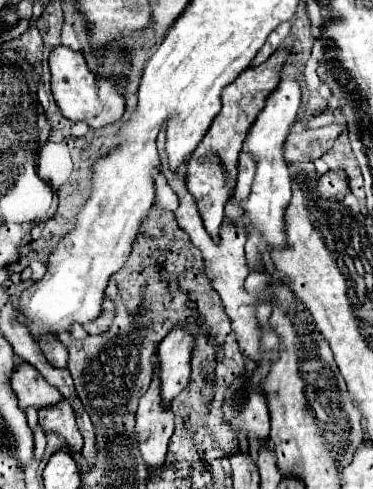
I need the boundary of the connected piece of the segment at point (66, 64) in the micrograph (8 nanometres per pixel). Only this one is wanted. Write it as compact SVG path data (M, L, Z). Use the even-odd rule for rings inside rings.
M57 47L49 55L49 67L51 67L51 89L53 97L63 113L65 119L71 121L85 121L93 129L101 129L105 125L111 125L123 117L125 111L125 99L121 95L121 87L115 87L111 79L97 77L87 69L85 57L69 47Z

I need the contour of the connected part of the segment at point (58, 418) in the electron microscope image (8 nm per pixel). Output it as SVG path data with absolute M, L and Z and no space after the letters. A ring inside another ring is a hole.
M61 399L57 405L51 405L51 407L41 407L39 425L43 427L45 433L59 433L67 441L67 447L71 451L75 451L75 453L81 451L83 437L77 429L75 413L67 399Z

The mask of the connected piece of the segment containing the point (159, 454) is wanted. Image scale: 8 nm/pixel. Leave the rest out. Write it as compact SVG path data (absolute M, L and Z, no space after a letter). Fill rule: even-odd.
M157 351L151 357L153 363L153 381L147 393L139 401L137 409L137 439L145 463L151 469L159 469L167 455L167 445L175 429L175 415L171 407L163 405L161 399L161 381L159 381L159 355Z

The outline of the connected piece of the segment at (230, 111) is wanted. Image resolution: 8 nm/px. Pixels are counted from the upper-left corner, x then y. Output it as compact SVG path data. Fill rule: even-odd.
M289 47L277 49L265 63L261 63L257 67L249 67L231 85L227 85L223 89L223 95L221 95L223 109L213 119L207 135L201 139L201 143L193 151L191 159L187 161L187 189L195 197L199 213L201 213L203 223L205 223L205 229L213 237L215 243L217 243L217 237L219 237L221 221L223 221L223 207L225 207L225 203L227 203L227 199L229 199L229 195L235 187L237 157L239 157L241 145L247 137L247 131L249 131L251 123L261 113L267 97L271 95L271 91L277 89L281 69L283 69L283 65L289 57L289 51L291 51Z

